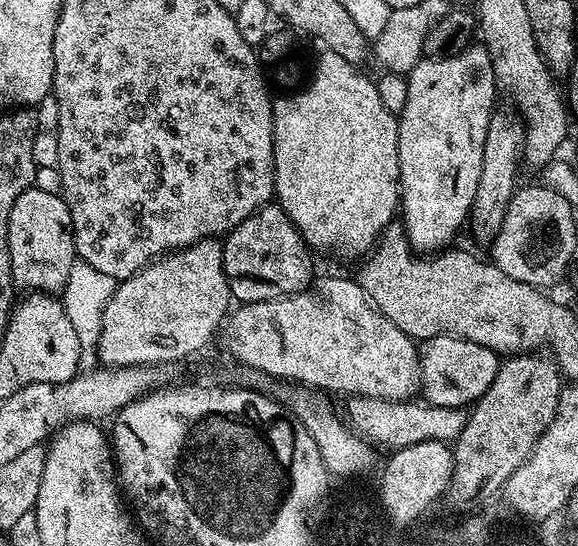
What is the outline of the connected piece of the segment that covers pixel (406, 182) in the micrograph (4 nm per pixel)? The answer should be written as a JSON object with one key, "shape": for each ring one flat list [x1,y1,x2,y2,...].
{"shape":[[471,45,466,51,457,51,453,55,420,59,406,80,405,109,397,115,401,226,416,252,435,253,446,248,450,244,447,242,458,233,459,226,468,222,471,206,477,197,481,157,485,153,485,133,497,107,495,74,487,50,481,45]]}

